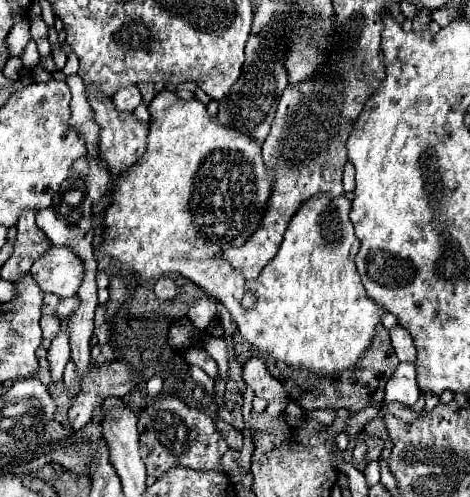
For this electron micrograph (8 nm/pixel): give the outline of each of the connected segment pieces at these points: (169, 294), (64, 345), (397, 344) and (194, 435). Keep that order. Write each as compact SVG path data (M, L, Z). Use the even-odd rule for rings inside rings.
M161 277L161 279L157 279L157 283L155 283L155 287L153 287L153 293L157 295L157 299L161 299L161 301L167 301L167 299L175 299L175 295L177 295L177 285L175 285L175 281L171 279L171 277Z
M61 319L61 331L53 339L49 349L49 365L51 365L51 385L63 379L63 369L67 361L71 359L71 347L69 347L69 333L67 333L67 319Z
M401 325L395 327L395 329L391 329L391 343L393 343L393 349L395 349L399 361L415 363L417 349L413 345L413 339L411 339L409 331L405 331Z
M163 397L159 399L155 405L147 407L145 411L141 411L139 415L139 445L141 445L141 459L147 465L147 475L151 477L161 477L165 475L171 467L191 467L197 471L223 471L221 467L221 455L229 449L225 439L221 437L221 433L215 427L215 421L205 415L201 409L193 409L187 407L179 397Z

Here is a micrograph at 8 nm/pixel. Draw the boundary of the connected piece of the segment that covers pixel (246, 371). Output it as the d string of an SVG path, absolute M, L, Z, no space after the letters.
M249 359L243 365L243 381L247 383L247 387L253 389L253 393L257 397L263 397L267 401L271 399L289 399L285 389L281 387L281 381L277 381L275 377L269 375L269 371L265 369L265 363L261 359Z

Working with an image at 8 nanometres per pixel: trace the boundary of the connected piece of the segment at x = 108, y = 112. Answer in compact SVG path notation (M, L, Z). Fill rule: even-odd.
M87 91L87 99L95 111L95 119L99 123L101 131L101 155L107 161L109 169L113 175L119 175L125 171L129 165L137 163L141 155L145 153L145 143L147 143L147 123L141 123L135 115L125 115L119 113L113 105L111 99L101 99L101 95L93 95L93 91Z

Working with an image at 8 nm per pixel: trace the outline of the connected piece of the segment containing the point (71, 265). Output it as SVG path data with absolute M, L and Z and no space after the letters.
M51 247L31 267L41 291L55 293L59 297L73 297L81 285L81 259L69 251L69 247Z

